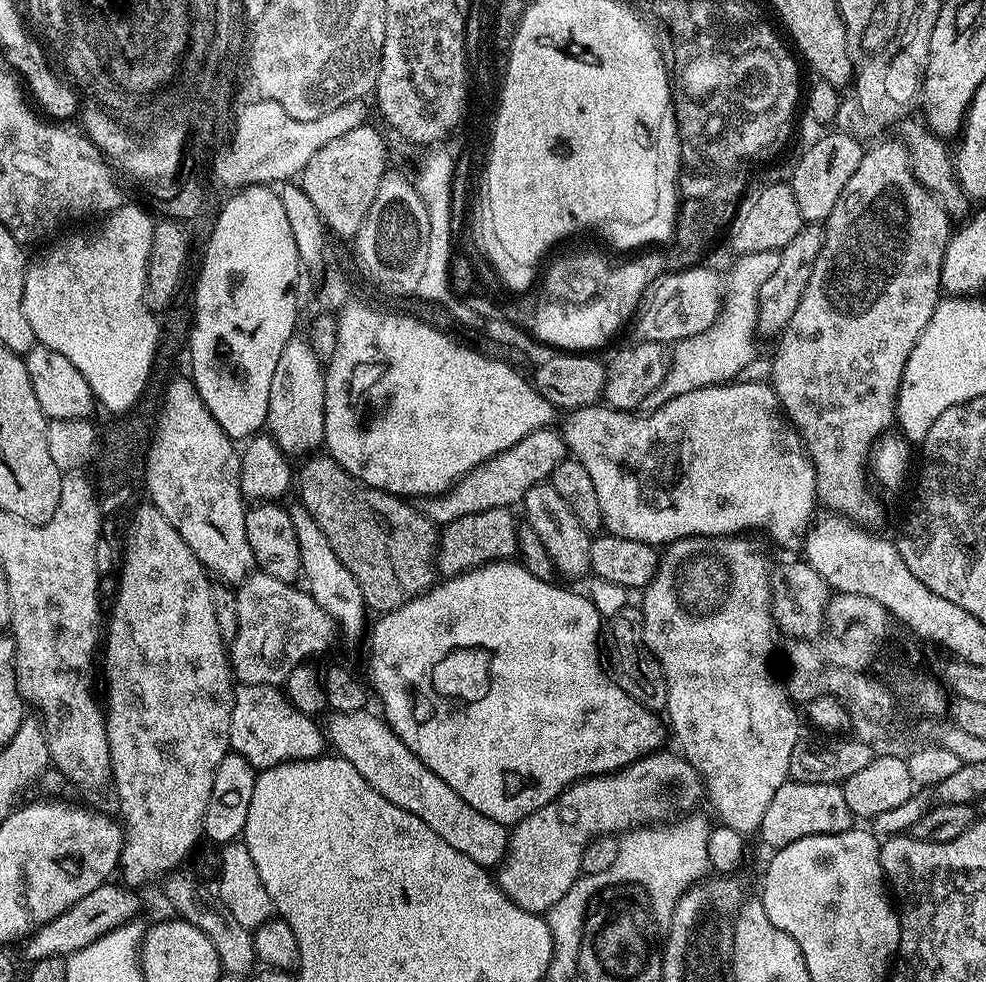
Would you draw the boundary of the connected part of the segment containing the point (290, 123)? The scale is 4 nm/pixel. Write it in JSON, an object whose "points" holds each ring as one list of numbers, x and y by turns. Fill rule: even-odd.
{"points":[[257,99,256,112,244,108,236,116,236,129,230,132,227,151,236,152,236,176,224,176,220,184,228,190,239,190,253,186,272,186,275,180,288,182,299,177,306,162,326,146,326,142,347,134,349,130,358,130,368,119,367,103,364,100,352,100,348,104,322,114,322,118,299,120,290,118,282,106,273,100],[256,140,256,144,254,143]]}

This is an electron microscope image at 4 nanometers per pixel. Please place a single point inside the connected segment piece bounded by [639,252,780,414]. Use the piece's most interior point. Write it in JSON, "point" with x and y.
{"point":[717,356]}

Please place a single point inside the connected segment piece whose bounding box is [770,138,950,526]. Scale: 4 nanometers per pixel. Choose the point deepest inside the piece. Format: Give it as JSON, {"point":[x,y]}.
{"point":[874,288]}

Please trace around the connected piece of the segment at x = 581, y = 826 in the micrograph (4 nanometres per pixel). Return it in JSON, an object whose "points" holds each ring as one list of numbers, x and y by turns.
{"points":[[661,750,653,752,629,764,619,772,602,776,590,776,576,781,570,788,564,789,556,800,551,800,534,814,523,817,511,829,508,838,508,855,499,865,498,883,501,890,522,910,537,914,547,914,550,906,574,886,581,876,582,854,591,840,600,836,623,834,629,829,639,830,645,826,664,826,669,822,697,811,696,803,705,799,704,781,698,769,675,751]]}

